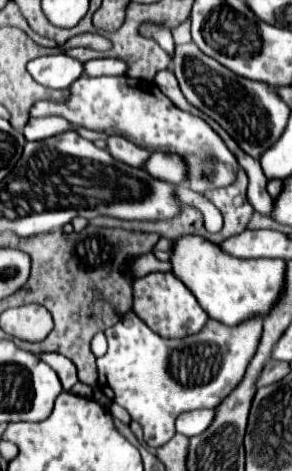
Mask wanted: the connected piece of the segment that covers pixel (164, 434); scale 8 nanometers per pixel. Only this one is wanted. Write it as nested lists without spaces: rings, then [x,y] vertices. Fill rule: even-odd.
[[[133,311],[105,331],[109,351],[96,360],[101,391],[139,421],[149,447],[159,447],[175,435],[175,419],[193,409],[215,409],[241,383],[261,339],[259,319],[243,327],[223,327],[209,319],[197,335],[165,339],[153,333]]]

